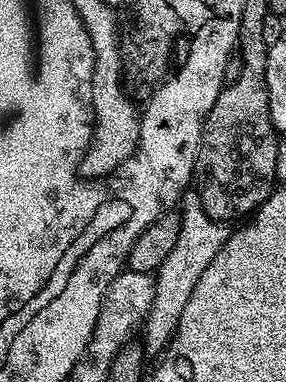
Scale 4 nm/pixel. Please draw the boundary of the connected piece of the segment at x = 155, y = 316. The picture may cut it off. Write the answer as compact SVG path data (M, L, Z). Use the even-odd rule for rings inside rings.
M193 188L184 191L179 201L181 230L178 232L177 243L169 252L168 259L161 264L161 268L156 270L154 275L154 300L150 306L150 312L143 325L143 339L141 345L144 355L152 360L158 359L163 351L167 349L172 336L176 332L177 324L185 312L185 305L193 294L193 289L197 286L197 281L205 272L217 252L224 246L225 240L230 234L230 227L226 223L212 220L204 211L201 205L200 194Z

